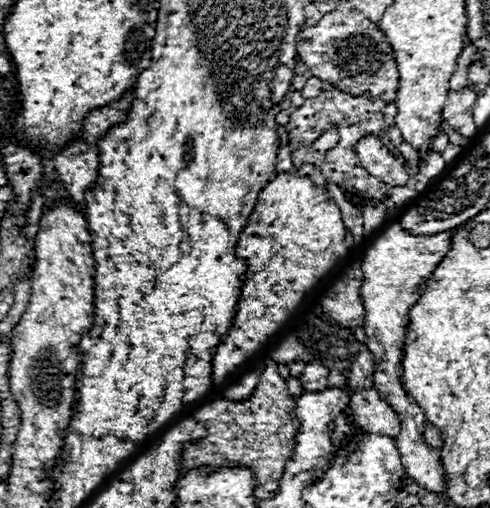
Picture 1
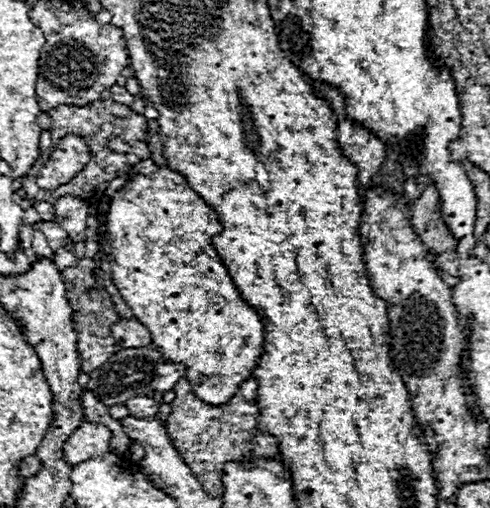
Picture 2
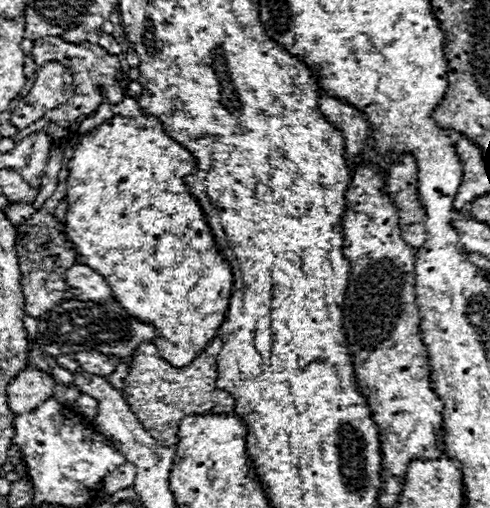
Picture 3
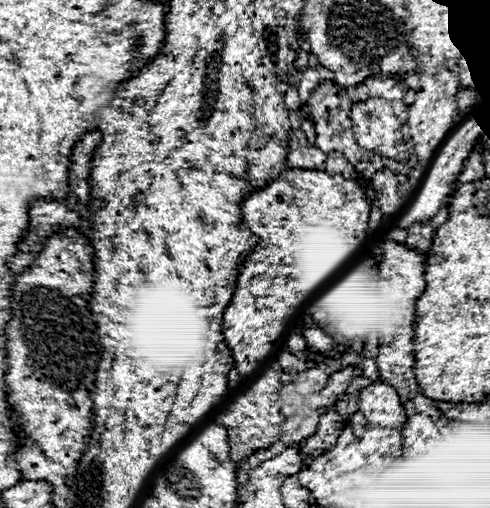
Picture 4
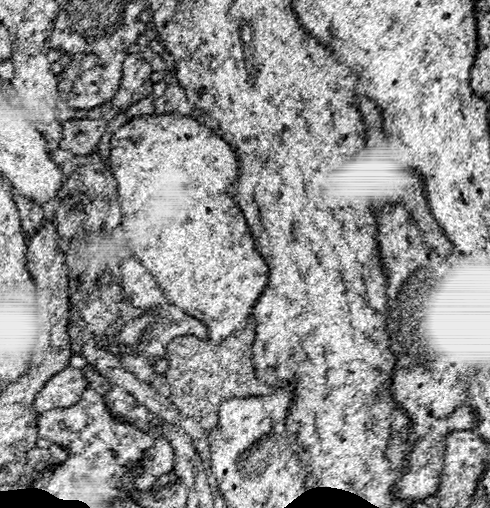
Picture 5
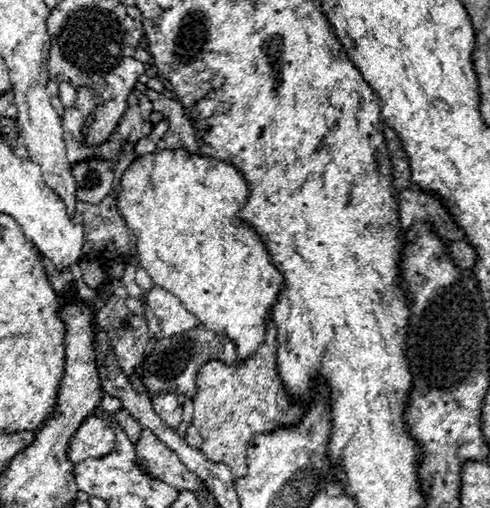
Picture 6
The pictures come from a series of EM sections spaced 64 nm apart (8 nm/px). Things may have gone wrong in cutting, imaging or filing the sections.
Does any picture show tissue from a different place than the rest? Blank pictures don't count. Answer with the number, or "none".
none

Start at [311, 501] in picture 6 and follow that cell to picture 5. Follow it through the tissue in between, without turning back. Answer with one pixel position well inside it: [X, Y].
[260, 480]

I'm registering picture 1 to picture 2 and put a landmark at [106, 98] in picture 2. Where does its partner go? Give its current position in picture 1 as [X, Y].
[326, 92]

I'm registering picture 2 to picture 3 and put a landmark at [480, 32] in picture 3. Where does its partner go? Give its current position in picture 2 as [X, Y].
[489, 62]

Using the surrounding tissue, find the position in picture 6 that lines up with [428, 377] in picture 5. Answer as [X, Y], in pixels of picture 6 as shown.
[450, 403]

